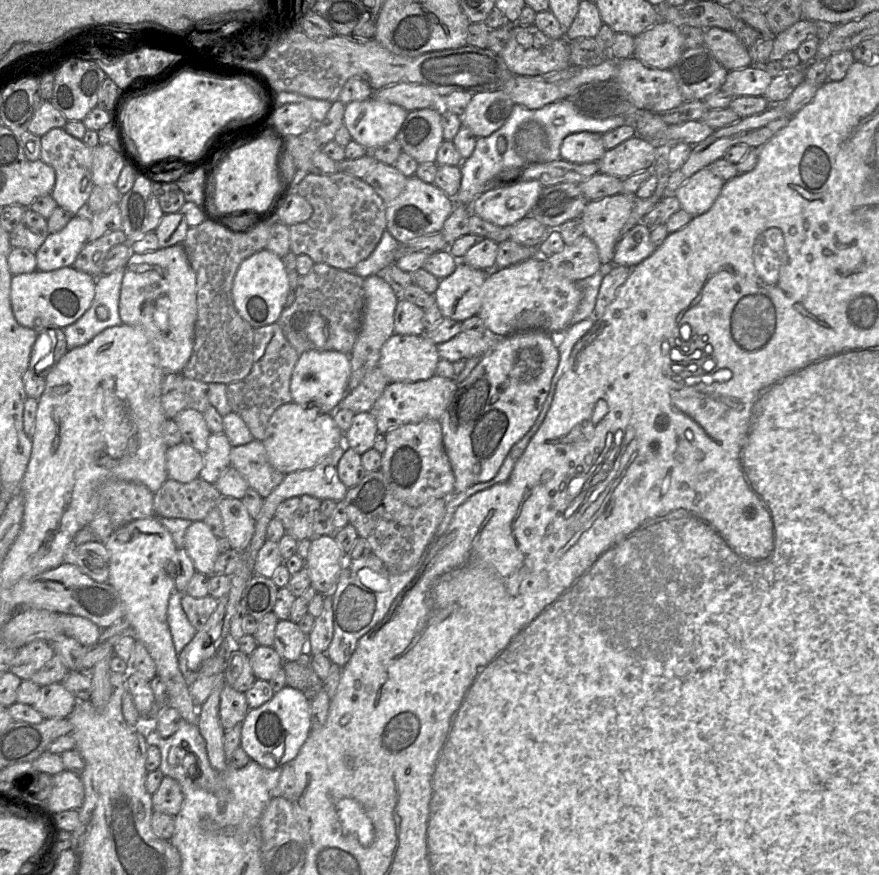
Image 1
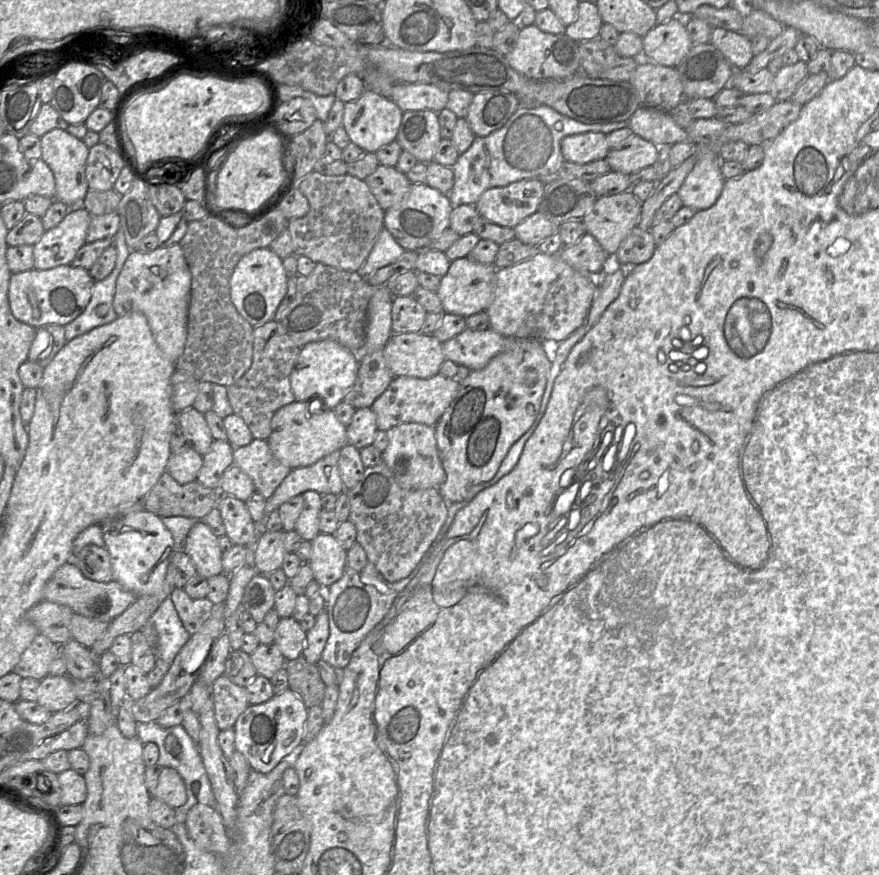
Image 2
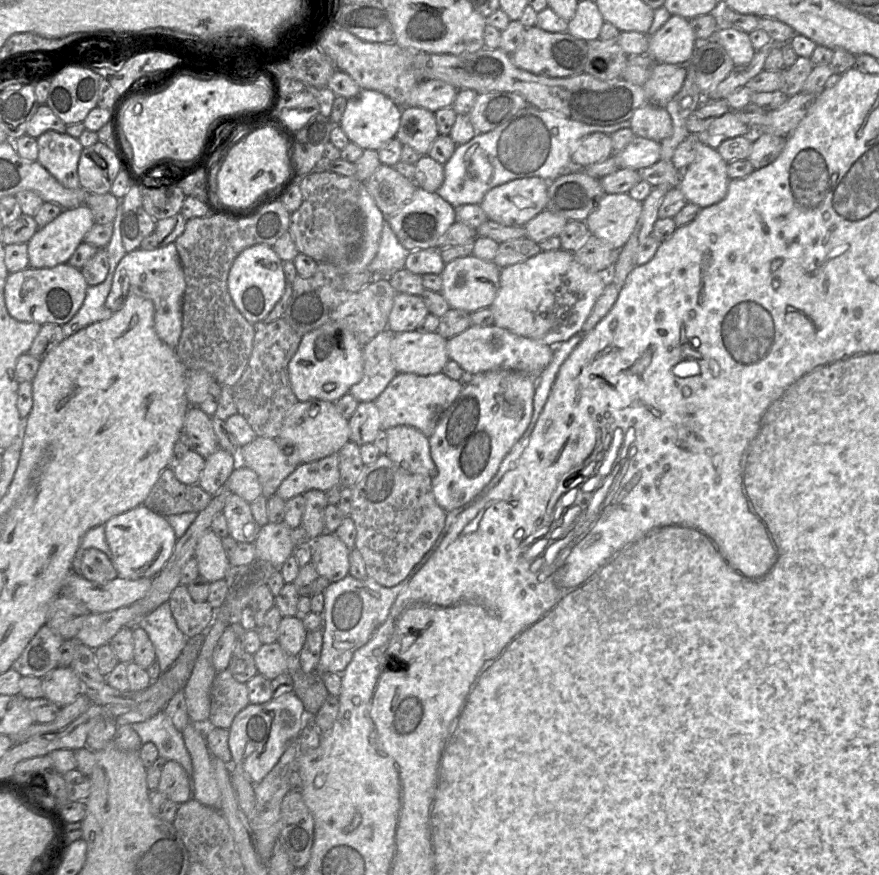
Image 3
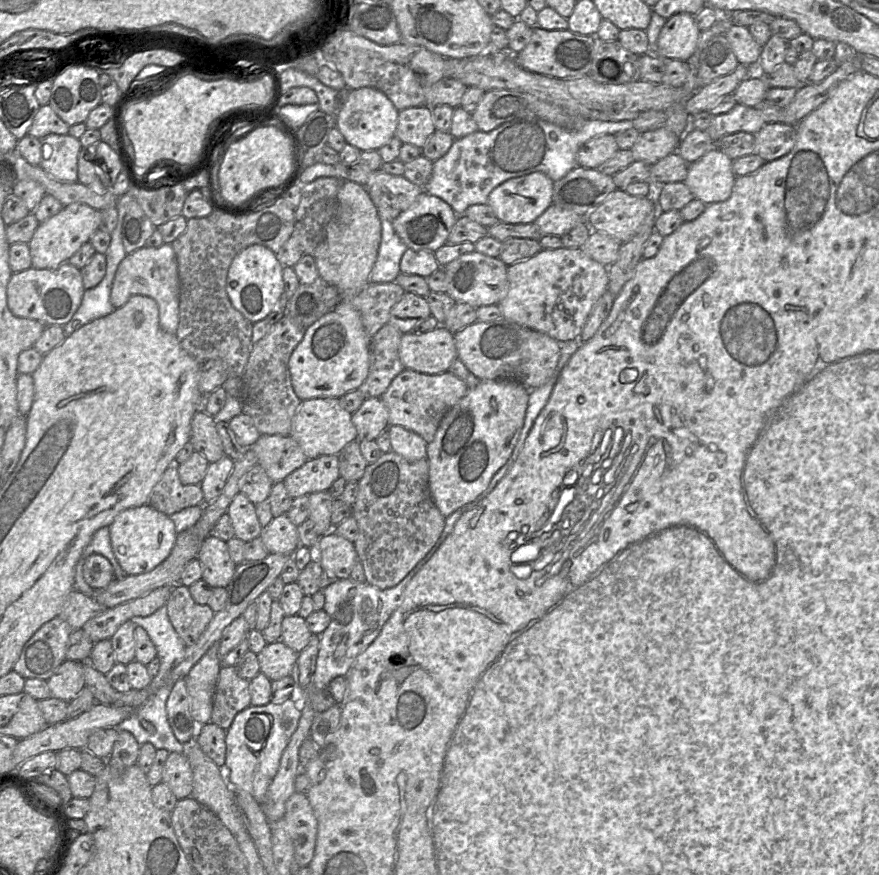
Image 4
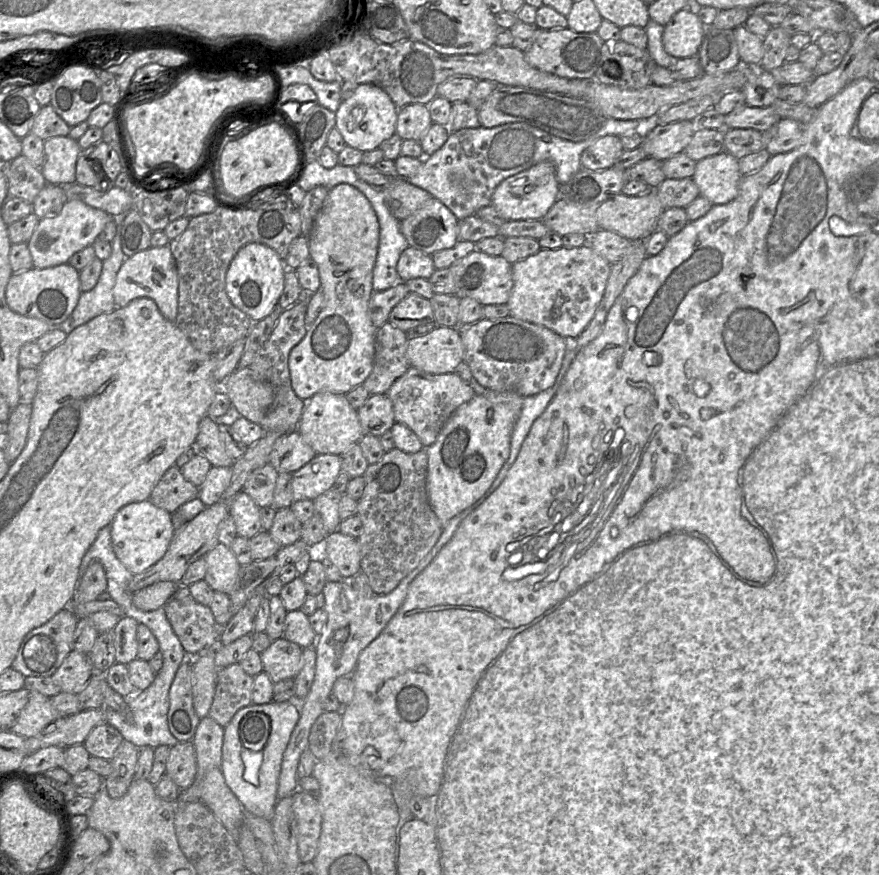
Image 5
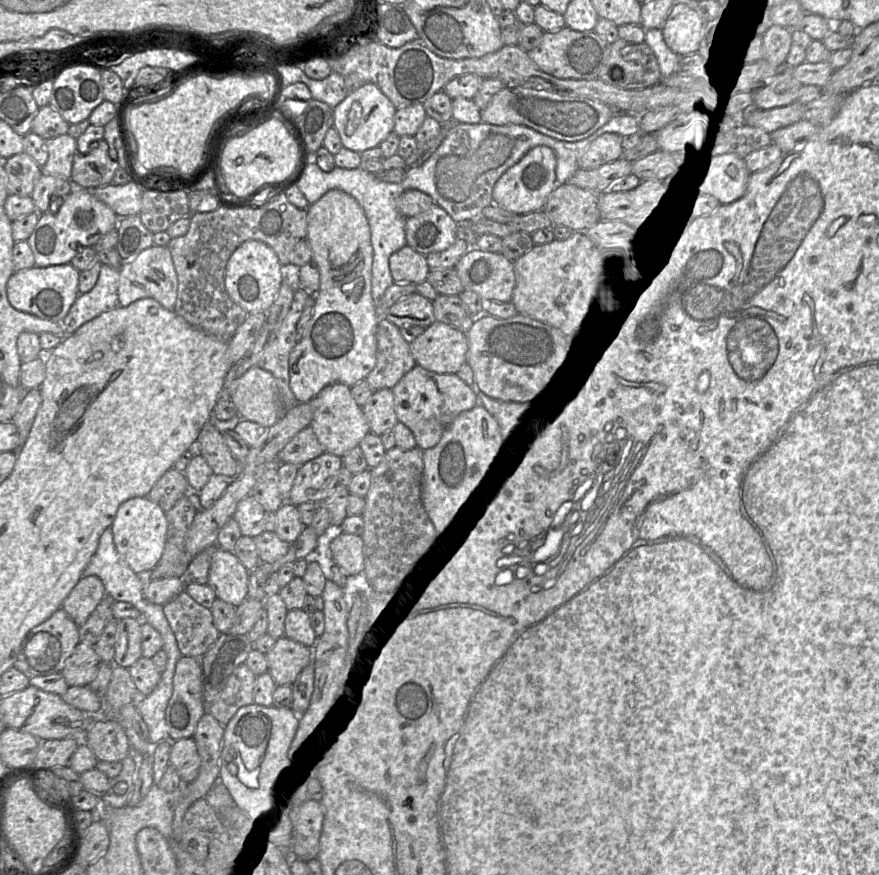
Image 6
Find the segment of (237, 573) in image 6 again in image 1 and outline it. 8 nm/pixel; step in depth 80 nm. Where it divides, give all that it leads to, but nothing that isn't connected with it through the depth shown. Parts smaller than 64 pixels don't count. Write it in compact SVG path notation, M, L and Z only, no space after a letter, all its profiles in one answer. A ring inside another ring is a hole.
M192 521L186 529L184 549L196 572L215 575L213 568L219 556L217 538L203 521Z

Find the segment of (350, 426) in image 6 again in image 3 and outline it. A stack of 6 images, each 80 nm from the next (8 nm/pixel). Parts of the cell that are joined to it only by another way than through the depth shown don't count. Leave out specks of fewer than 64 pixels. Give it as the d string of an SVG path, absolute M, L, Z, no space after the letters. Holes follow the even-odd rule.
M298 401L287 413L277 440L283 448L293 447L299 457L299 464L317 461L338 453L346 443L351 441L349 420L339 413L334 402Z

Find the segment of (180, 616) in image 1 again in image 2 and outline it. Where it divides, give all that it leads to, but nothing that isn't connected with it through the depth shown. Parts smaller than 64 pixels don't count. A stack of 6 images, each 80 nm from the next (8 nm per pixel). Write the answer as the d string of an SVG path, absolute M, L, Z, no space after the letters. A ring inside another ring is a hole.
M170 597L159 605L148 621L157 634L154 647L157 661L169 667L191 635L184 628Z

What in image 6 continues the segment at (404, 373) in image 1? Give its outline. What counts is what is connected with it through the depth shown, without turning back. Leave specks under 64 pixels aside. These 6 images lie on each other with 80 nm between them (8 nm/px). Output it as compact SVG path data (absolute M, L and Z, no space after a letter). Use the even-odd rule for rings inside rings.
M434 322L410 343L416 365L438 374L456 374L467 362L468 341L464 328Z

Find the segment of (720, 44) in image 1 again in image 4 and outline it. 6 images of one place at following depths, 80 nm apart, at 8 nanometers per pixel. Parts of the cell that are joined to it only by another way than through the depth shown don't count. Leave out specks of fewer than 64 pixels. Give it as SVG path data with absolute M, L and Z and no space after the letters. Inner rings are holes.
M733 24L724 35L740 65L751 68L757 67L762 46L754 39L748 27Z

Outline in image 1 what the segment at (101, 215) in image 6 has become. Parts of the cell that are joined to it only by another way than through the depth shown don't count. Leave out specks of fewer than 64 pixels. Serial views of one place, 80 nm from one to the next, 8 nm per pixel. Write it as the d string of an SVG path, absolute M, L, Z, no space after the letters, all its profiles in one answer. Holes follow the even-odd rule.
M84 212L74 215L62 230L50 233L35 252L37 270L53 271L71 267L88 242L90 233L89 215Z

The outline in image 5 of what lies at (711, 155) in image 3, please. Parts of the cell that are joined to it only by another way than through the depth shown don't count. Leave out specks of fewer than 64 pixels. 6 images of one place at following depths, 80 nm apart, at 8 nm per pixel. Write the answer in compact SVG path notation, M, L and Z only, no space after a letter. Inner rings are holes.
M722 151L696 162L691 178L698 186L700 195L713 205L733 201L738 196L742 178L738 161L728 152Z

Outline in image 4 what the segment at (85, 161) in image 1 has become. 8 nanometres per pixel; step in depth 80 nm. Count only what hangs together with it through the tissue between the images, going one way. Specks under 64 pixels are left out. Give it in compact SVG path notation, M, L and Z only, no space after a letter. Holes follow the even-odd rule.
M49 134L41 139L40 167L63 182L78 182L79 139L66 134Z

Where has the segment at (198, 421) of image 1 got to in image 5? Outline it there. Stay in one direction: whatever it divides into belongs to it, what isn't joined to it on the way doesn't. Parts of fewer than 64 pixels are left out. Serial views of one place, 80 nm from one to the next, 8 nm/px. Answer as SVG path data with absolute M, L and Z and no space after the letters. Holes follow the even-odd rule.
M209 415L199 423L196 443L199 454L206 457L212 466L232 467L235 460L227 453L218 425Z

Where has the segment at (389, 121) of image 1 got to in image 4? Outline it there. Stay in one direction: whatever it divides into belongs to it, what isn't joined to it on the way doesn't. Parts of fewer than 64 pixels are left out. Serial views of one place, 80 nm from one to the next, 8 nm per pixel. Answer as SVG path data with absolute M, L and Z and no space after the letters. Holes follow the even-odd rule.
M362 87L351 90L348 100L336 115L336 127L346 142L361 151L378 150L395 136L399 111L380 90Z

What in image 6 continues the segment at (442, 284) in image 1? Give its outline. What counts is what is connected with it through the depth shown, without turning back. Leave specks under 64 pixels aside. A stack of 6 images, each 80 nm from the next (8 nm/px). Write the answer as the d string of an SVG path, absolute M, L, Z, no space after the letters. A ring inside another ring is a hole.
M471 247L454 267L465 290L477 293L486 302L511 302L516 286L515 263L502 253L484 252Z

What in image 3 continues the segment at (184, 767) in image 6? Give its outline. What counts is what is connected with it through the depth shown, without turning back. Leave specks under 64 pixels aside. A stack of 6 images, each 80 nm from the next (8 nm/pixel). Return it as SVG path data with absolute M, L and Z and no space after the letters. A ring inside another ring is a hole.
M176 761L165 763L157 790L176 804L182 804L192 798L192 779Z

